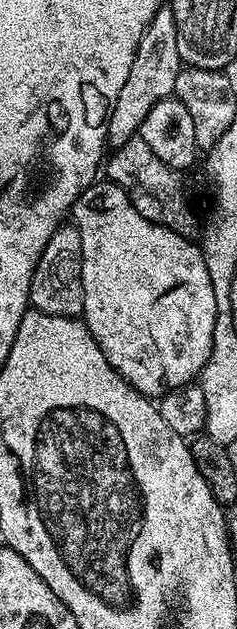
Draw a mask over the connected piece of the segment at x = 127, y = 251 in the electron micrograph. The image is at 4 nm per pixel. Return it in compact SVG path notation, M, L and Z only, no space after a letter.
M108 180L93 182L78 196L71 218L79 232L79 240L83 240L83 321L99 348L103 348L103 356L107 356L111 368L115 368L115 372L119 372L119 376L123 376L129 386L134 386L150 400L160 399L163 394L190 385L207 364L215 336L215 291L211 288L211 276L207 276L207 264L201 255L201 246L196 241L177 238L169 234L169 230L157 230L157 226L149 226L145 218L137 218L137 214L133 214L133 206L125 202L123 188Z

